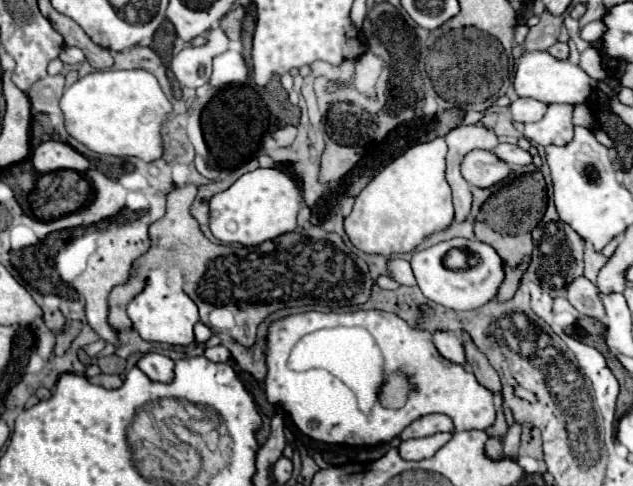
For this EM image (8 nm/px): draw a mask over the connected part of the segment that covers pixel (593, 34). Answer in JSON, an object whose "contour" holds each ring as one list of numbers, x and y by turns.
{"contour":[[591,22,581,28,581,38,591,44,599,44,603,34,605,34,605,24,601,24,601,22]]}

